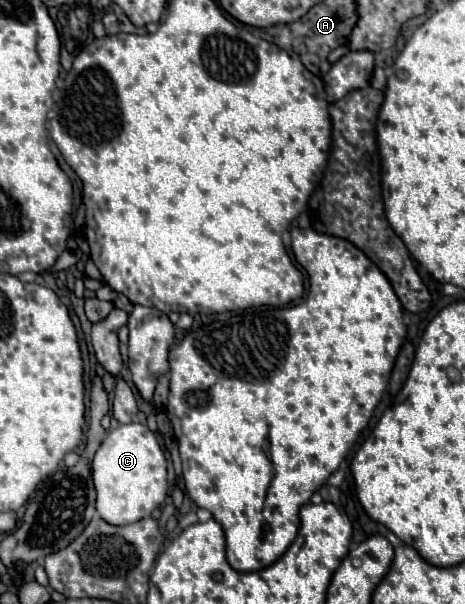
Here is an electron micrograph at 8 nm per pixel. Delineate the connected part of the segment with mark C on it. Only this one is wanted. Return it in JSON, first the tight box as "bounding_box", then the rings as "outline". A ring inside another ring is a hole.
{"bounding_box":[91,424,167,526],"outline":[[[121,424],[109,430],[93,456],[91,472],[97,490],[97,512],[109,524],[125,526],[143,520],[167,496],[167,460],[145,424]]]}

